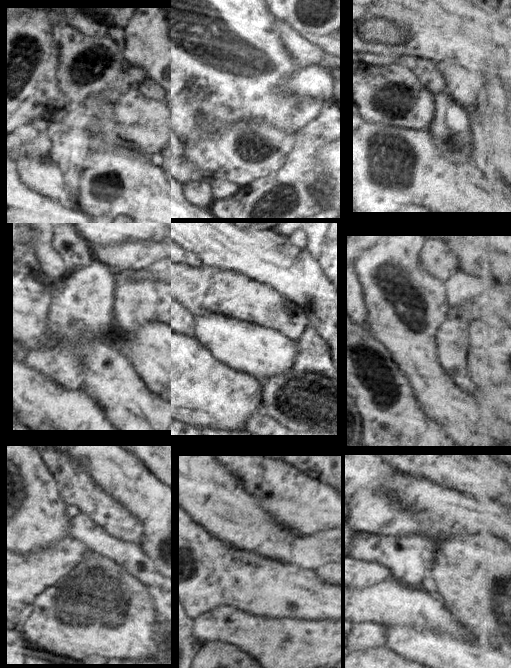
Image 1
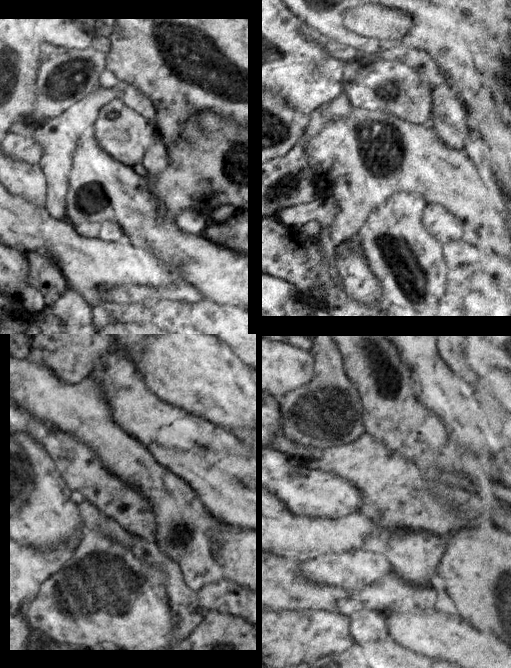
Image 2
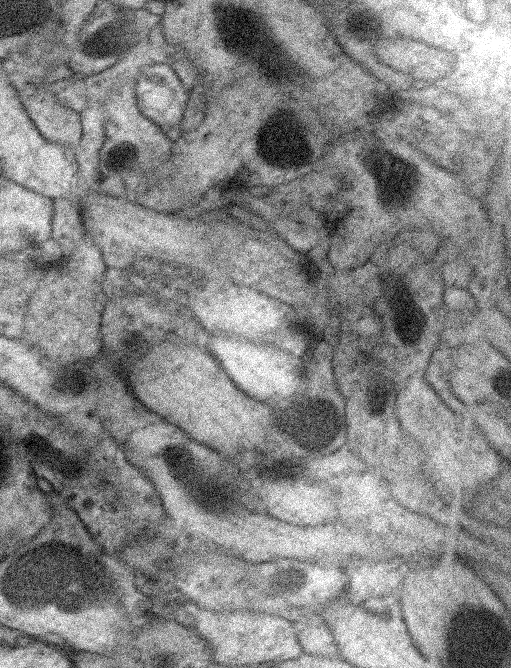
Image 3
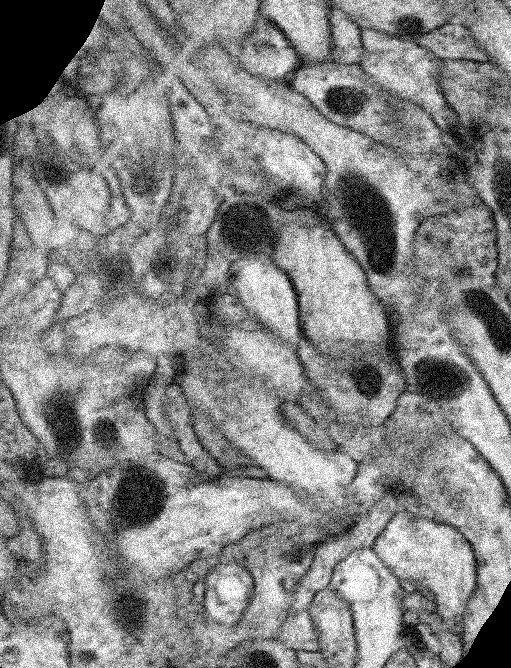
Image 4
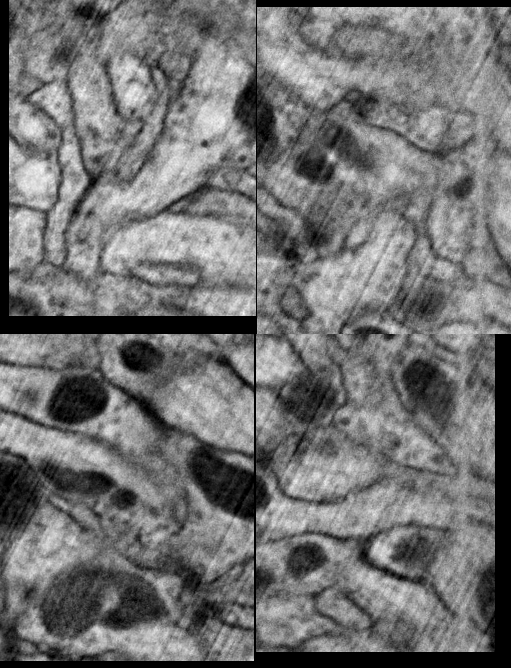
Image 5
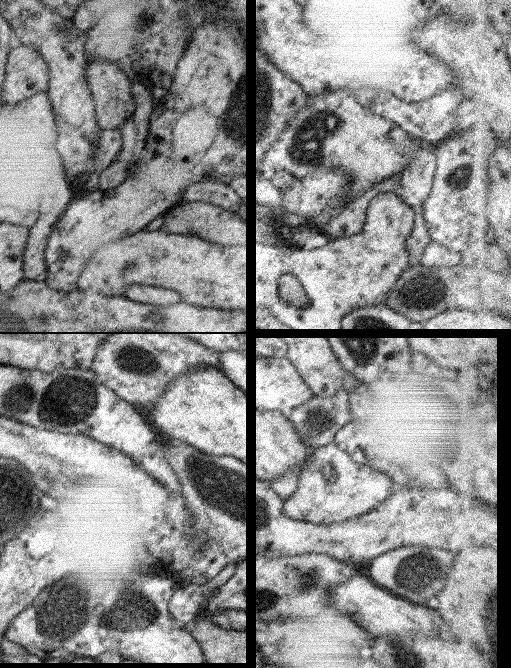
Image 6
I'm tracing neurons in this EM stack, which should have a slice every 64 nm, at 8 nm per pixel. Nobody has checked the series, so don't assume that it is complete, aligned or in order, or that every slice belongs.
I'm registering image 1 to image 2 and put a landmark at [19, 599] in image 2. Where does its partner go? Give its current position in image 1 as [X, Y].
[16, 613]

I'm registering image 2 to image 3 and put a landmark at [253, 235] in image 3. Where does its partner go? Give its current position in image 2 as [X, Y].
[230, 256]

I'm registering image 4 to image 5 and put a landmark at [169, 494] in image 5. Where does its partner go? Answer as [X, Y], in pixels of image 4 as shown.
[423, 249]

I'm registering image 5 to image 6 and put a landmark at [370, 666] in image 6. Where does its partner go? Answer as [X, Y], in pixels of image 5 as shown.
[368, 646]

